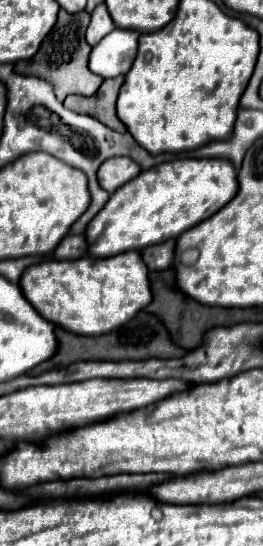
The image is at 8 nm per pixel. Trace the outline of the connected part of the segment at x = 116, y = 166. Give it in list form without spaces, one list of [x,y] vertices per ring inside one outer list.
[[[109,158],[99,166],[97,180],[103,190],[113,194],[119,186],[133,180],[139,172],[141,168],[131,158]]]

